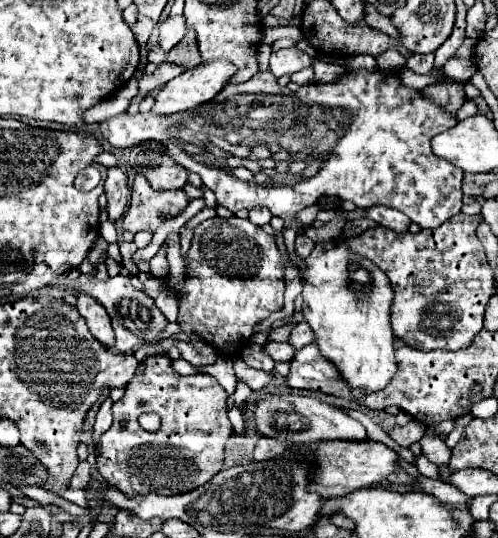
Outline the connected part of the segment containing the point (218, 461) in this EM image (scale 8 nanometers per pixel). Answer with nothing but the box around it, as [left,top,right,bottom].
[96,355,230,495]

